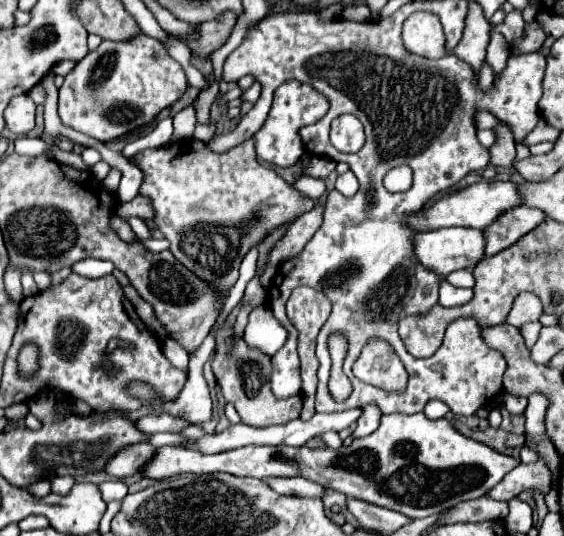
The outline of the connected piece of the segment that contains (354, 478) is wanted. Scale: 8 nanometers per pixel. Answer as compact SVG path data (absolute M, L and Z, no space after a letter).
M424 413L382 415L380 427L364 439L352 441L342 453L322 447L240 447L216 455L202 455L186 447L158 447L144 463L140 475L146 479L168 479L182 473L232 473L238 477L306 477L322 487L336 489L346 497L362 499L410 519L436 515L460 501L486 495L508 471L518 465L518 457L494 451L492 447L460 435L446 419L428 419Z

